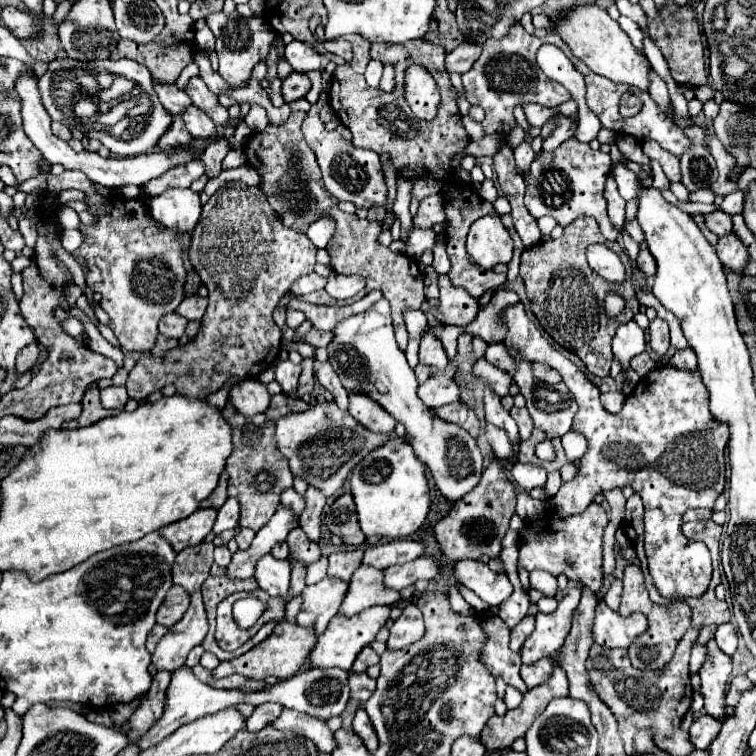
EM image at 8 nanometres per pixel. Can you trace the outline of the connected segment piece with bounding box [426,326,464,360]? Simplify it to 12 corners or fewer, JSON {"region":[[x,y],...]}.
{"region":[[434,326],[426,332],[438,336],[450,360],[456,356],[460,326]]}

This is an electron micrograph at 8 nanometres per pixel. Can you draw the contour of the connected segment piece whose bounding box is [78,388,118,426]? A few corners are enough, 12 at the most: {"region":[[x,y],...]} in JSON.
{"region":[[96,388],[82,400],[78,426],[90,426],[102,418],[118,414],[100,404]]}

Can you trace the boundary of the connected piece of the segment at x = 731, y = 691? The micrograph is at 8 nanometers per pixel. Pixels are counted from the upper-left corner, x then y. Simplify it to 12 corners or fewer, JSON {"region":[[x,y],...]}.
{"region":[[736,676],[726,692],[726,706],[734,708],[740,694],[754,684],[748,676]]}

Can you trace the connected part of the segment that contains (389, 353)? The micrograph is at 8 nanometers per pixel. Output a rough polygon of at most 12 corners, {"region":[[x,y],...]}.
{"region":[[388,302],[326,350],[348,392],[400,424],[448,500],[482,476],[476,438],[418,398]]}

